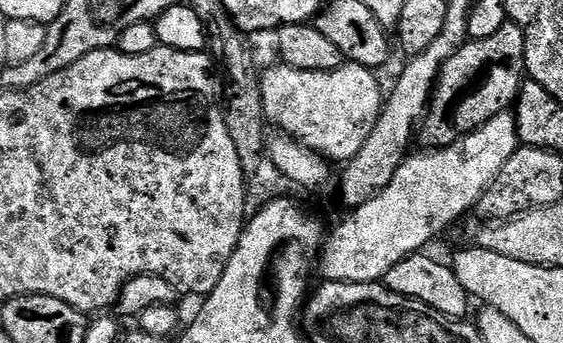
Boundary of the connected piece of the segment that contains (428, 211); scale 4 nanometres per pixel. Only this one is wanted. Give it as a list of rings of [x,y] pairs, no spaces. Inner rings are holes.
[[[506,111],[447,147],[406,157],[383,192],[352,210],[350,217],[326,236],[319,257],[320,276],[339,283],[380,282],[395,263],[420,254],[421,248],[452,221],[459,220],[468,209],[476,210],[478,199],[495,183],[503,163],[517,148],[517,118]]]

